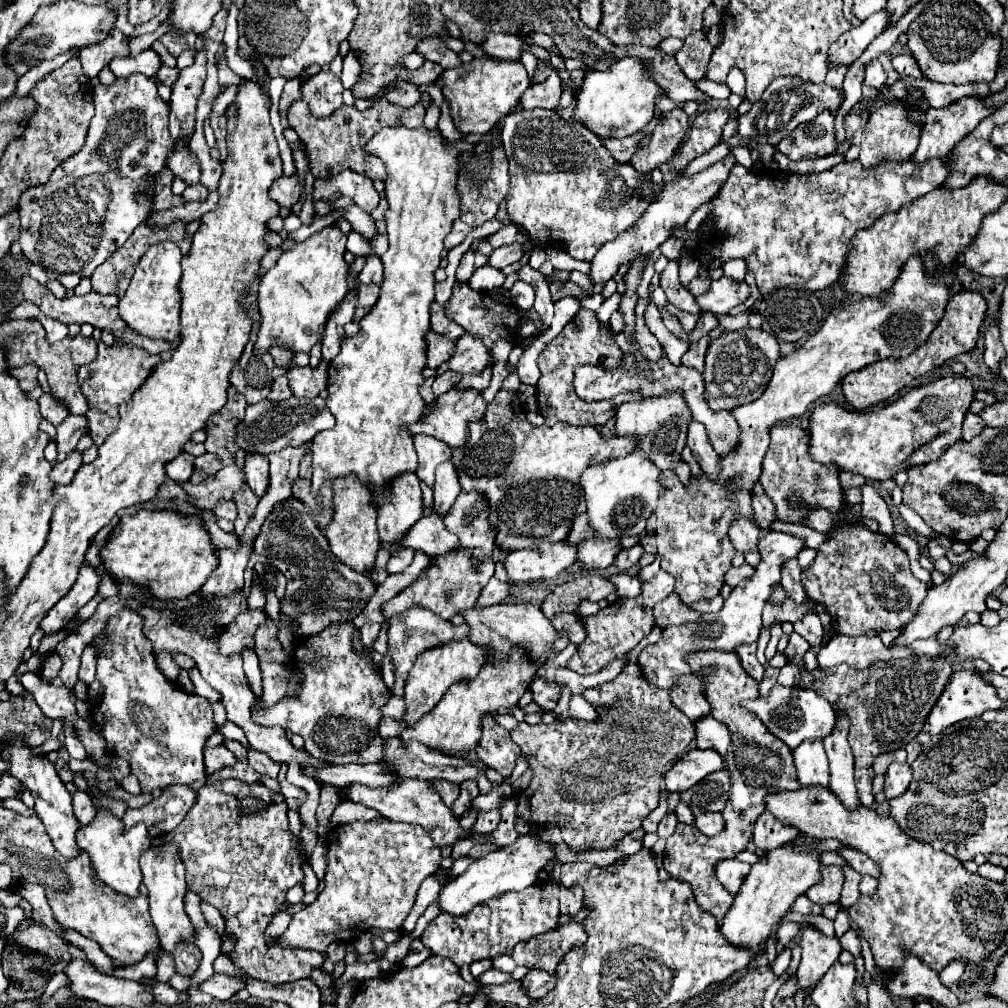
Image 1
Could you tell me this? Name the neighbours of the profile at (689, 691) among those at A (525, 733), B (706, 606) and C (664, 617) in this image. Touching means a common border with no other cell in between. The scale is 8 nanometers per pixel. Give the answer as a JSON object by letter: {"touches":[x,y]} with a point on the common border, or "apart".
{"A":{"touches":[678,708]},"B":"apart","C":"apart"}

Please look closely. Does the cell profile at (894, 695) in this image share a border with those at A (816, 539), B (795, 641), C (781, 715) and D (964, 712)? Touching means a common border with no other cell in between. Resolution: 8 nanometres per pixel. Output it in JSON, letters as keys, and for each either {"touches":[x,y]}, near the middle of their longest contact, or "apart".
{"A":"apart","B":{"touches":[794,656]},"C":{"touches":[821,696]},"D":{"touches":[936,701]}}

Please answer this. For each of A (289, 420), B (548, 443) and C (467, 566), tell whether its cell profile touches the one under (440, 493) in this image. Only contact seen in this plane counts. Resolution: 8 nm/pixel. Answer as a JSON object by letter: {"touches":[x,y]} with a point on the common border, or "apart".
{"A":"apart","B":{"touches":[457,474]},"C":"apart"}

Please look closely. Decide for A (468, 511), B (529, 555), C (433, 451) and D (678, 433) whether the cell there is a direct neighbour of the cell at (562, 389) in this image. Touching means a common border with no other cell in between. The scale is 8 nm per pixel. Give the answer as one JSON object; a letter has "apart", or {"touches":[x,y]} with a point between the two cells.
{"A":"apart","B":"apart","C":"apart","D":{"touches":[626,401]}}

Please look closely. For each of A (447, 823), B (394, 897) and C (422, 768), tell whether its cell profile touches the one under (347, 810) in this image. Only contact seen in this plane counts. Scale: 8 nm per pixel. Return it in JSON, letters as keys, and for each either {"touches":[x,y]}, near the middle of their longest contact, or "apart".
{"A":{"touches":[365,805]},"B":{"touches":[355,821]},"C":"apart"}

